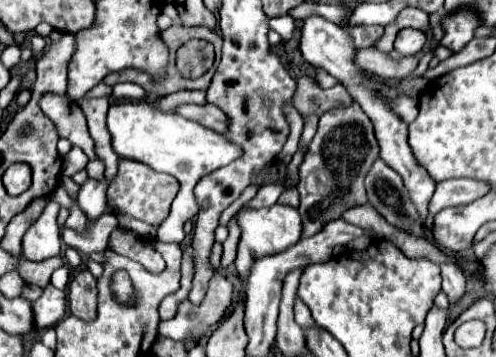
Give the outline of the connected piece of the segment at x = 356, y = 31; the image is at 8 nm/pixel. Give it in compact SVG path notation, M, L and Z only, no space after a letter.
M355 25L347 27L349 35L355 41L355 47L371 47L384 33L384 29L379 25Z

